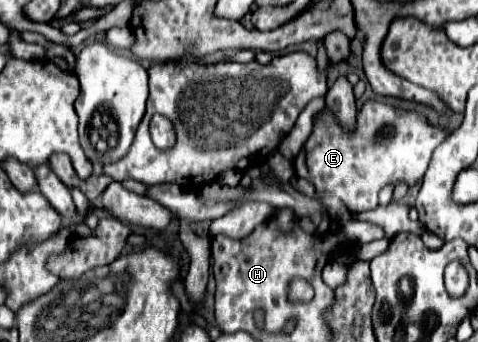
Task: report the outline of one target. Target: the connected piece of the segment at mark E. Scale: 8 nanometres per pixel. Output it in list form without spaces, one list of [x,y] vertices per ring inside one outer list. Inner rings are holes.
[[[369,100],[359,110],[357,128],[355,128],[355,134],[351,134],[351,138],[343,138],[343,134],[339,134],[339,130],[335,130],[335,126],[313,126],[309,140],[303,144],[301,152],[295,158],[295,172],[297,172],[297,176],[313,182],[319,192],[323,192],[325,188],[333,188],[353,212],[365,212],[365,210],[373,210],[377,206],[377,194],[385,184],[389,184],[389,182],[395,184],[397,180],[407,180],[411,186],[417,180],[421,180],[427,170],[433,150],[447,136],[449,136],[447,130],[427,124],[427,120],[421,114],[395,110],[383,102]]]

